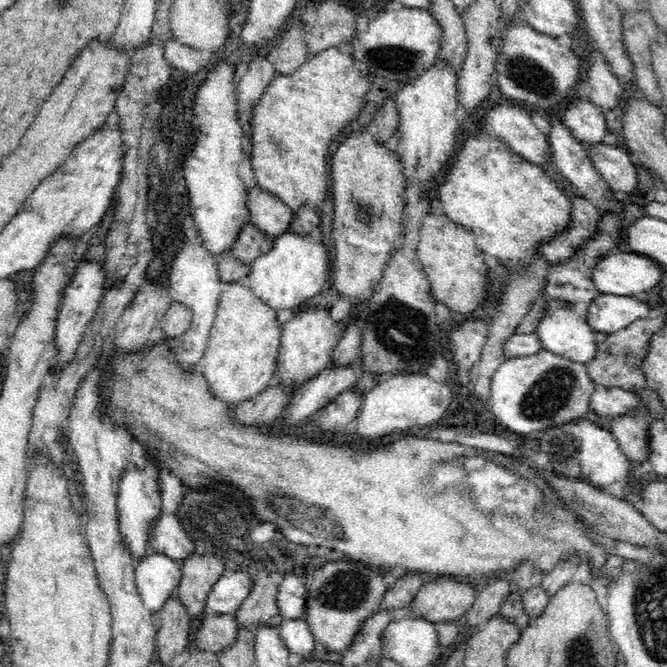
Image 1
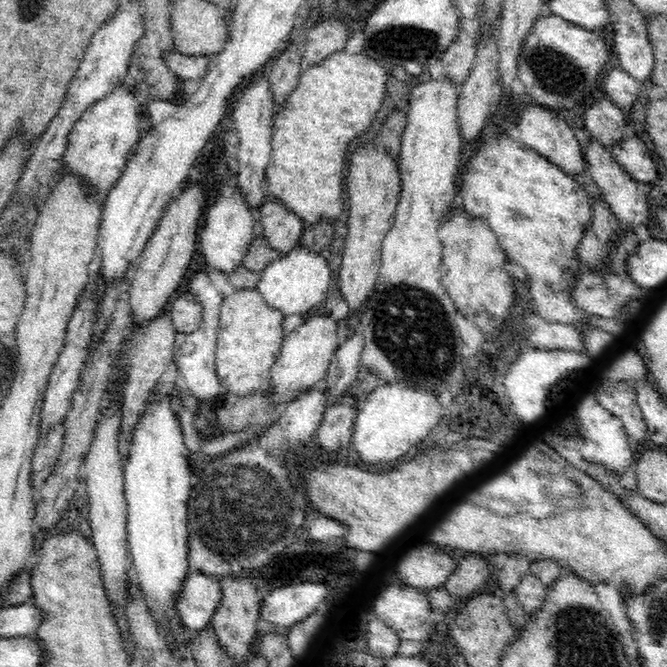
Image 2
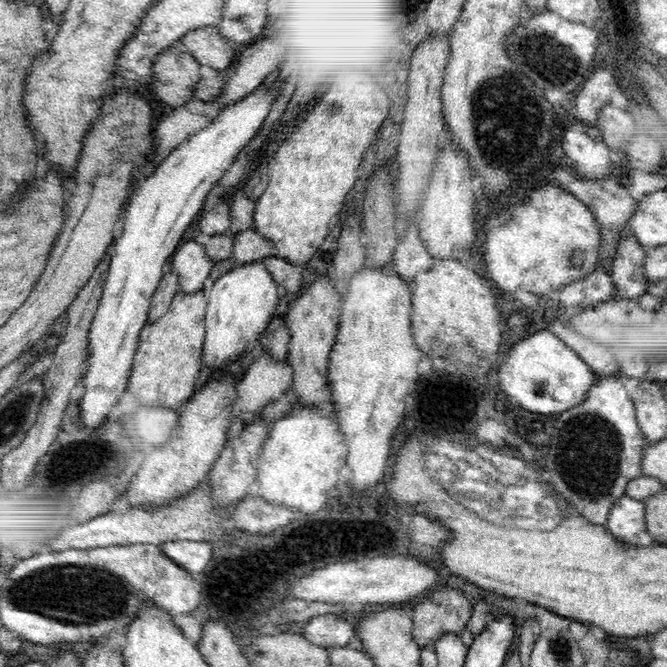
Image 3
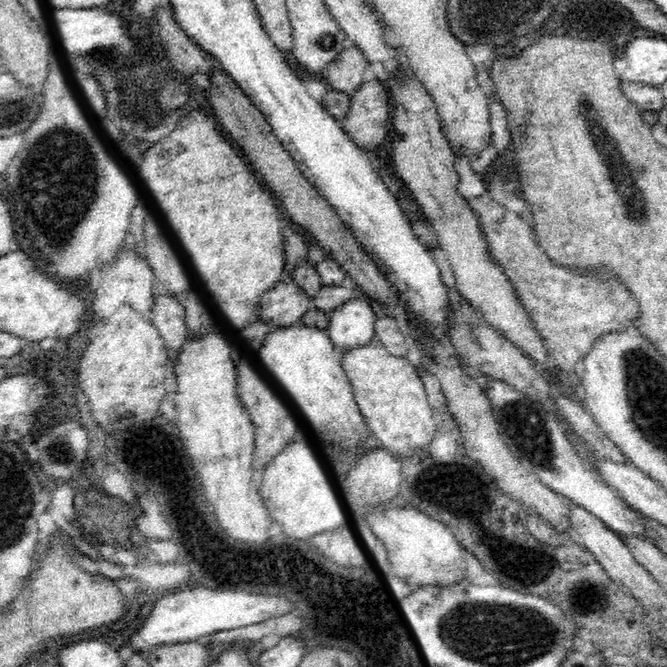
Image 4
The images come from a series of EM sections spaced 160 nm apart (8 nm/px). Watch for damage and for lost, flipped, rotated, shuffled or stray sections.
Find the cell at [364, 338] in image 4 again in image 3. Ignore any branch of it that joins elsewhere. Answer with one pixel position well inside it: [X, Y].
[189, 260]

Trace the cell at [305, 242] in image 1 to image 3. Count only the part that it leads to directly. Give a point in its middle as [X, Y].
[241, 304]

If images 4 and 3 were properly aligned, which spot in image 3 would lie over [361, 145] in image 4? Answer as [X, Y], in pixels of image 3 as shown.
[196, 129]

